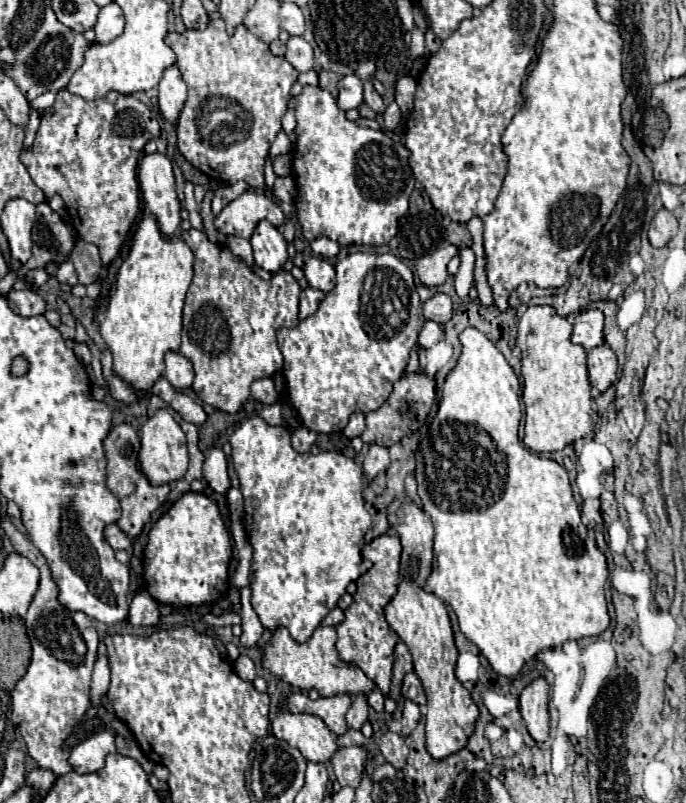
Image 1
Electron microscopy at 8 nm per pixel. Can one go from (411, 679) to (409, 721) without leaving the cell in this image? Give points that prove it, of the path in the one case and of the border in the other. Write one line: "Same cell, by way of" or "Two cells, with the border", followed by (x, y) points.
Two cells, with the border (403, 700), (411, 700), (412, 702), (415, 702), (423, 711)

